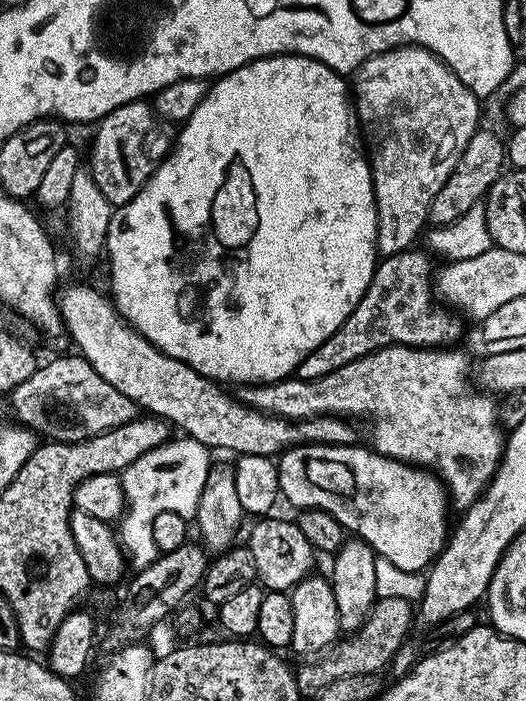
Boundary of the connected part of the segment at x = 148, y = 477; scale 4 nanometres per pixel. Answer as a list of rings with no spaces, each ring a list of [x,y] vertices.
[[[172,438],[156,449],[142,454],[120,476],[120,485],[124,487],[126,501],[126,511],[122,516],[122,521],[124,520],[122,544],[131,563],[133,560],[136,566],[151,564],[158,556],[152,533],[154,517],[166,510],[180,512],[186,518],[195,517],[200,495],[204,493],[206,482],[210,479],[208,472],[210,450],[207,446],[191,438],[180,439],[184,440]]]

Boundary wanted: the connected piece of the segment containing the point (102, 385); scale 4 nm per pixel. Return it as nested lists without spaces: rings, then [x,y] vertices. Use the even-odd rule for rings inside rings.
[[[71,355],[60,356],[49,364],[41,363],[22,386],[10,393],[15,419],[23,427],[31,428],[49,441],[80,443],[114,430],[138,416],[133,400],[114,390],[114,386],[110,386],[110,382],[106,382],[106,378],[102,378],[102,374],[98,374],[98,370],[94,370],[83,356]]]

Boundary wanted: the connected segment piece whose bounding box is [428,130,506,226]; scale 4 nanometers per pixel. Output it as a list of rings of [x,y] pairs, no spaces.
[[[478,130],[466,142],[450,178],[446,178],[446,182],[442,182],[442,190],[434,194],[428,211],[428,219],[433,225],[447,225],[462,218],[472,206],[481,203],[487,197],[490,186],[494,186],[496,179],[505,171],[505,141],[499,140],[492,132],[484,131]]]

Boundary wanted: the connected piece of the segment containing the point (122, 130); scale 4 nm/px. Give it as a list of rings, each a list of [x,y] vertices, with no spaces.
[[[144,100],[118,106],[98,121],[97,128],[100,129],[92,140],[90,171],[102,194],[106,194],[113,206],[119,206],[133,200],[154,170],[158,170],[174,143],[174,128],[172,124],[161,120],[155,107]]]

